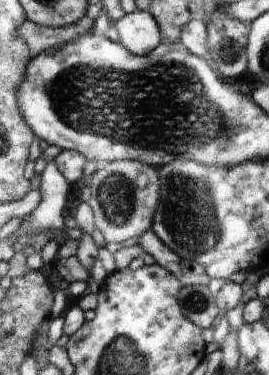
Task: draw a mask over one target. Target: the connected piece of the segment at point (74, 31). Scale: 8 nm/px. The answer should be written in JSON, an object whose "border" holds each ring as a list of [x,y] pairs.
{"border":[[[27,17],[24,20],[24,24],[21,25],[21,30],[18,33],[19,38],[23,38],[21,42],[28,46],[32,56],[37,56],[39,52],[45,52],[45,50],[55,50],[55,48],[61,48],[63,44],[79,38],[79,26],[65,26],[59,30],[59,28],[47,28],[45,25],[40,25],[35,22],[31,22]]]}

